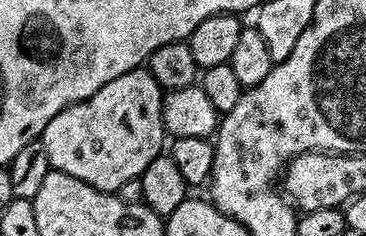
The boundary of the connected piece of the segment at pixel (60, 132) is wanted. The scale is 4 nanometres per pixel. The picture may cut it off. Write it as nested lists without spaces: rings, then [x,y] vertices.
[[[139,68],[124,72],[124,76],[116,76],[116,80],[104,84],[100,92],[88,96],[88,100],[80,100],[56,112],[56,116],[48,120],[48,128],[44,128],[40,139],[44,152],[48,152],[51,167],[68,176],[76,176],[76,180],[84,180],[84,184],[92,188],[111,192],[117,192],[120,184],[127,180],[141,178],[144,168],[148,168],[148,164],[152,164],[152,160],[156,160],[163,153],[164,143],[168,138],[162,119],[163,97],[163,88],[156,84],[150,71]]]

